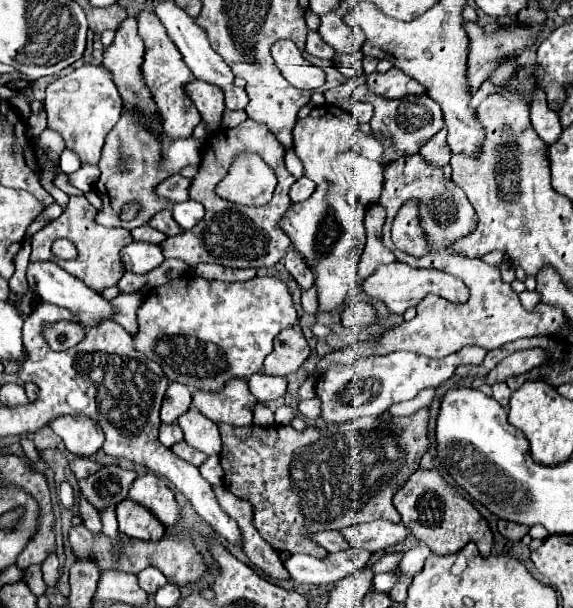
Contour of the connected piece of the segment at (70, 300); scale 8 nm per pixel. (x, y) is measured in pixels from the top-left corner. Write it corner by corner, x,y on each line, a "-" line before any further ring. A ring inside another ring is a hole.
30,262
28,272
26,272
26,280
28,280
30,290
36,292
44,302
72,310
78,316
78,320
86,326
94,326
96,322
108,320
114,314
114,308
110,306
108,300
104,300
98,292
88,290
88,286
84,286
84,282
80,282
78,278
74,278
72,274
68,274
66,270
62,270
54,262

